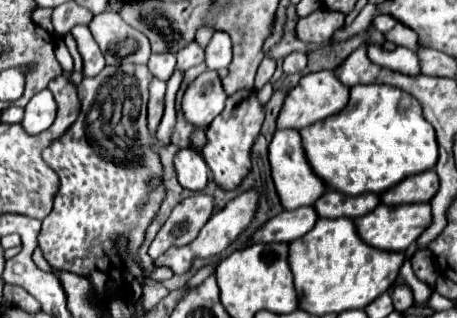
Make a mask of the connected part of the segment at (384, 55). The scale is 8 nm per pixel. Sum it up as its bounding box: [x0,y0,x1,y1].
[368,44,422,76]

